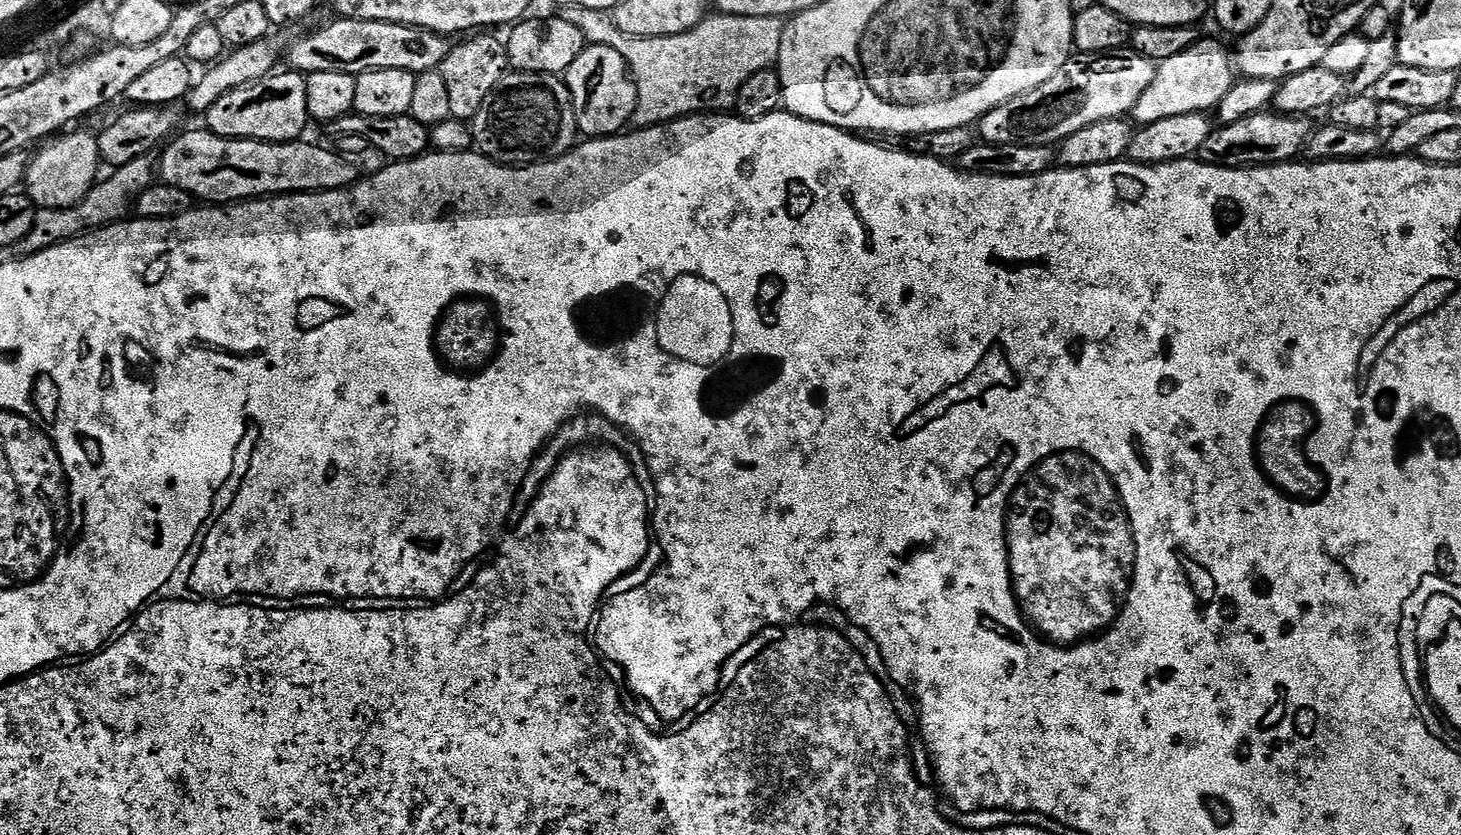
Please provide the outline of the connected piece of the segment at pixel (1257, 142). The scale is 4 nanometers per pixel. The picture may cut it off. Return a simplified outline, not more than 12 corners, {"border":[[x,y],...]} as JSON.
{"border":[[1265,110],[1213,127],[1201,164],[1287,164],[1309,147],[1306,116]]}

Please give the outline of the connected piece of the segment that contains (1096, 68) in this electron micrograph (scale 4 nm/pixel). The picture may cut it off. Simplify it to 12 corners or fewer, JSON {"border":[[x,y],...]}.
{"border":[[1073,55],[978,121],[985,144],[1059,145],[1124,118],[1154,82],[1145,56]]}

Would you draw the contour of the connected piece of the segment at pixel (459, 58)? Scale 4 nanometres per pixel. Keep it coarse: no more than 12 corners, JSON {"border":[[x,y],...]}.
{"border":[[501,37],[449,51],[438,69],[455,119],[475,121],[510,72]]}

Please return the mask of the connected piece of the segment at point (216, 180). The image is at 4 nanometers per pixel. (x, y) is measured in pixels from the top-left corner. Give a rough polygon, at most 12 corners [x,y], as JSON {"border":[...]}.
{"border":[[177,135],[167,183],[204,202],[339,192],[357,161],[316,144]]}

